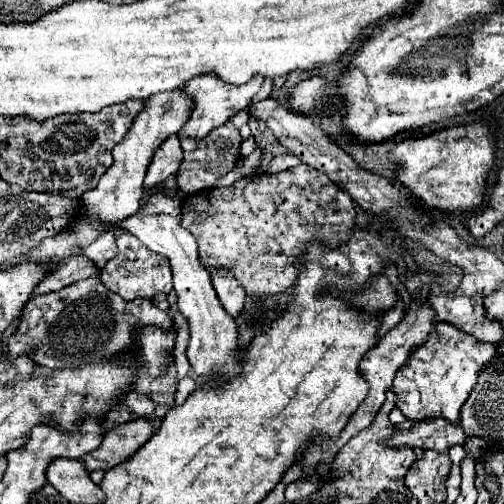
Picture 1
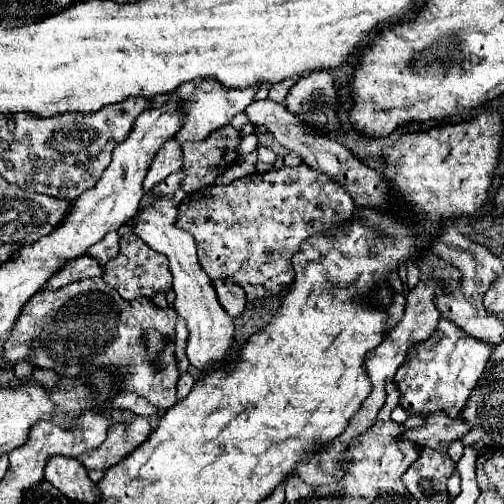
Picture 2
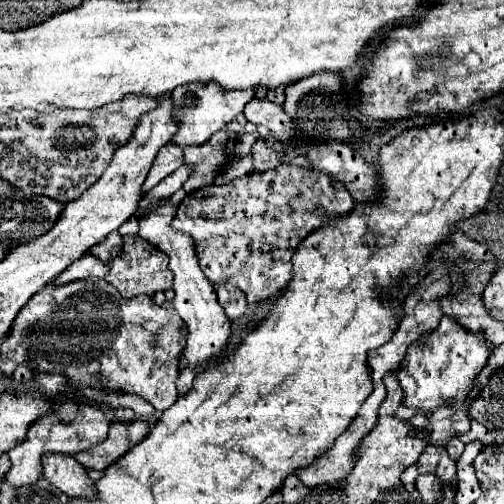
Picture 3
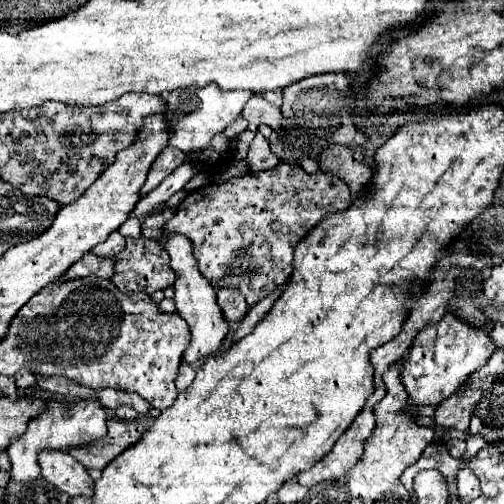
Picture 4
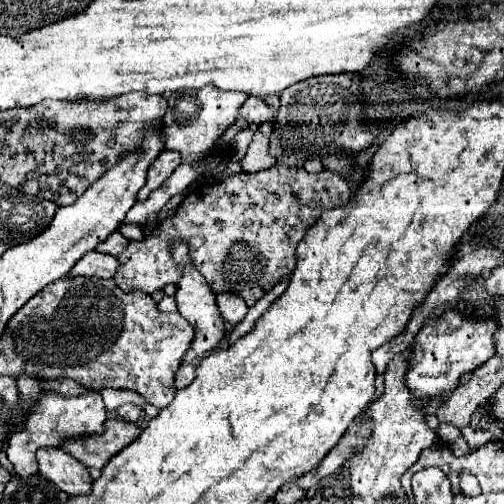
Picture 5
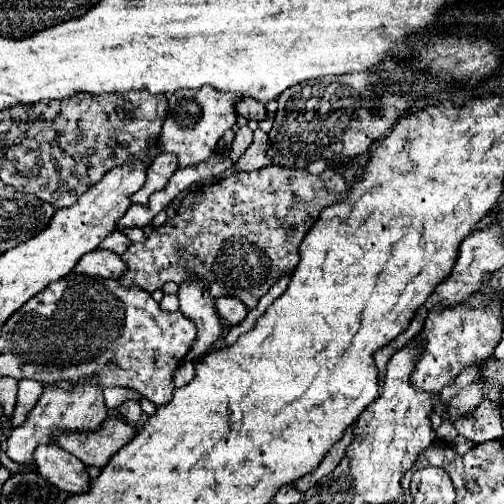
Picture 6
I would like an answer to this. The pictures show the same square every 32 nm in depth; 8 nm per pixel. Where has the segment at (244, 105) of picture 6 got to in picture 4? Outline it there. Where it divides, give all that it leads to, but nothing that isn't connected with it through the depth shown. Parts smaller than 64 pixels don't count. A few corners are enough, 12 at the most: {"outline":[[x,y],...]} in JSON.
{"outline":[[252,96],[242,116],[282,132],[282,110],[262,96]]}

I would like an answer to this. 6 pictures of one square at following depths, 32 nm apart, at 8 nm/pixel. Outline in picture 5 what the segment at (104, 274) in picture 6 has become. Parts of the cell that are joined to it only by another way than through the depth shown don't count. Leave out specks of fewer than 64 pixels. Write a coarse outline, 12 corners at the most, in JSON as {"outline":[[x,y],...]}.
{"outline":[[88,252],[68,276],[112,278],[116,258]]}

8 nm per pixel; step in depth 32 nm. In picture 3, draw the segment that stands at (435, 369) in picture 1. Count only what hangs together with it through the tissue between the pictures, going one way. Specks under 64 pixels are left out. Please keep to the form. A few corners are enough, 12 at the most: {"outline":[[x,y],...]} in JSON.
{"outline":[[444,316],[396,374],[408,408],[458,410],[492,342]]}

